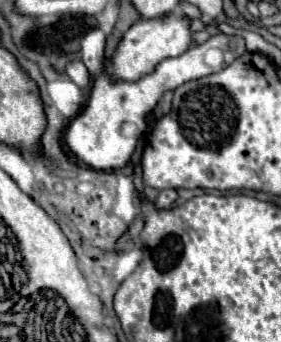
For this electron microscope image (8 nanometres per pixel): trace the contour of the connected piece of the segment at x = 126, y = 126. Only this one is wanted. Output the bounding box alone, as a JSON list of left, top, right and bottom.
[63,29,247,171]

